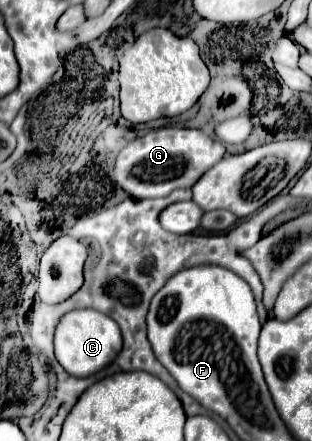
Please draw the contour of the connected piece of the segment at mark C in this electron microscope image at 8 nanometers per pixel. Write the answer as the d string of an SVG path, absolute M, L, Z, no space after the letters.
M74 309L60 317L54 331L54 355L58 363L74 377L88 377L114 361L122 349L122 335L118 323L94 309Z

